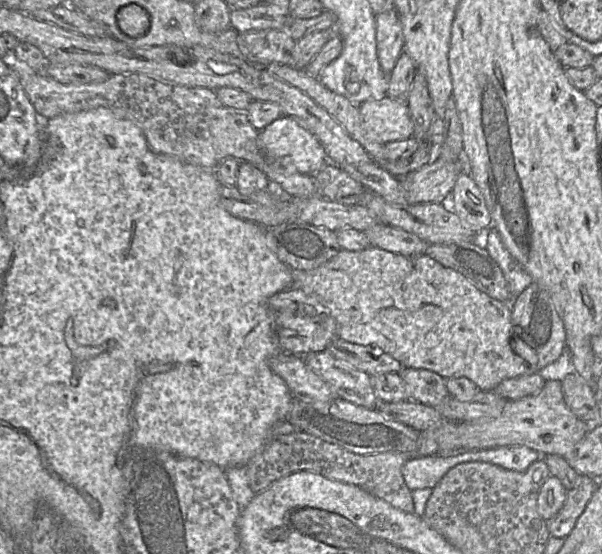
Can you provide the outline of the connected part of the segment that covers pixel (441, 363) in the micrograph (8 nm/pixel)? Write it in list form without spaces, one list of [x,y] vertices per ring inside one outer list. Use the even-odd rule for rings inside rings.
[[[370,246],[361,251],[349,251],[342,249],[332,259],[317,268],[307,271],[292,270],[292,276],[293,281],[291,287],[300,288],[304,292],[314,295],[330,310],[331,315],[336,322],[336,334],[338,338],[354,344],[377,346],[385,353],[399,361],[402,365],[404,365],[404,367],[430,370],[436,372],[445,379],[466,377],[474,382],[478,388],[483,391],[493,391],[503,380],[517,376],[539,372],[545,381],[562,381],[568,374],[576,372],[570,353],[566,347],[563,348],[560,357],[556,361],[540,370],[538,370],[536,366],[536,353],[532,352],[530,353],[528,359],[523,359],[512,348],[512,338],[516,336],[516,334],[514,334],[514,327],[511,320],[512,308],[510,303],[501,302],[488,296],[472,284],[464,275],[452,268],[443,266],[441,263],[426,254],[406,257],[374,246]]]

